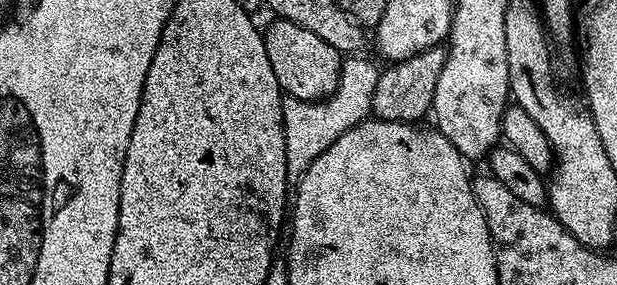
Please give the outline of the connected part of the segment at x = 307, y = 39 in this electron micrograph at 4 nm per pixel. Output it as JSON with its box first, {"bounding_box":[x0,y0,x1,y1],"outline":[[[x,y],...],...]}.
{"bounding_box":[263,19,343,101],"outline":[[[273,19],[269,26],[264,26],[263,36],[267,59],[271,59],[271,71],[275,71],[275,79],[279,79],[282,94],[304,101],[323,101],[337,92],[343,55],[331,47],[331,43],[319,39],[319,35],[307,31],[307,27],[280,19]]]}

